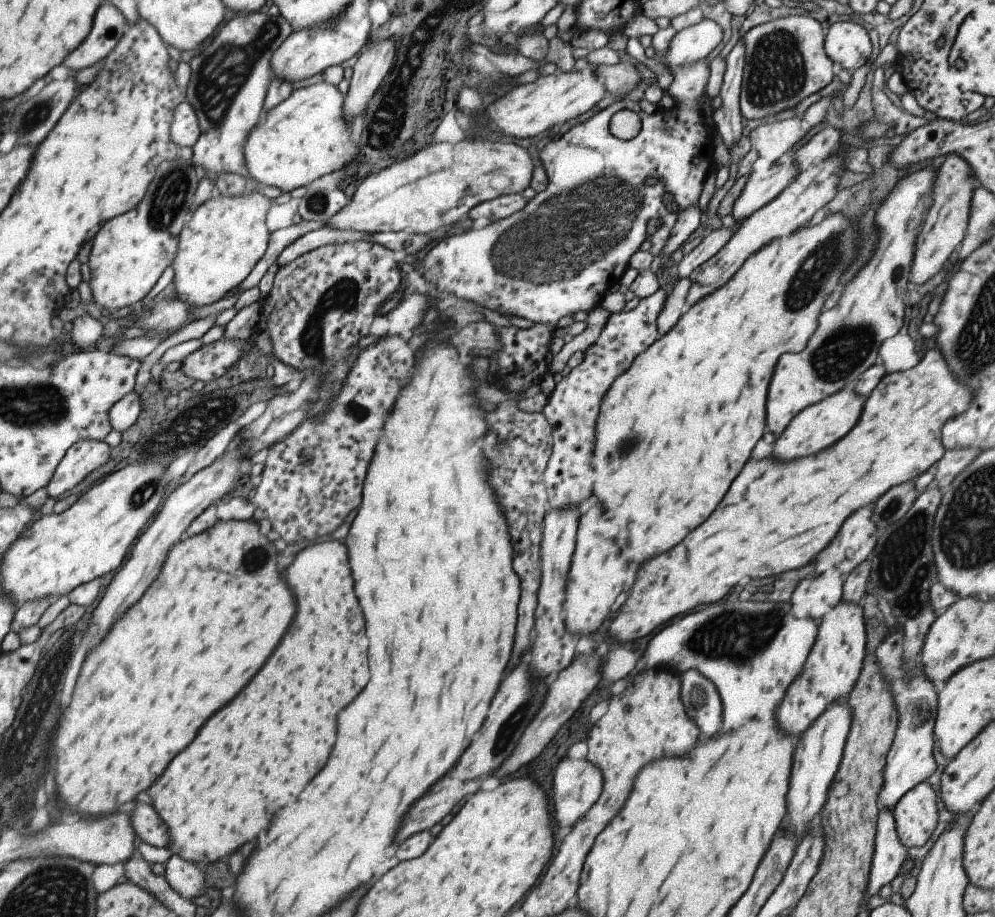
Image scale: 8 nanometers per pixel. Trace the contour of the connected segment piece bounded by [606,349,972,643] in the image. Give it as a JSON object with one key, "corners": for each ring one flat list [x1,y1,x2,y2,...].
{"corners":[[930,349,913,368,883,375,864,400,857,424,841,440,825,448,825,452,821,450,811,456,795,458,787,464,775,462,771,456,763,460,749,458,729,486,721,504,717,504,713,514,701,526,689,532,689,536,685,536,685,540,669,552,653,556,639,566,629,594,609,624,606,640,629,643,647,637,669,622,669,618,681,616,701,604,717,602,743,576,763,578,801,568,827,546,851,512,877,500,877,496,881,496,887,488,915,478,919,472,937,462,944,453,939,442,942,424,948,418,961,414,971,399,972,392,952,376,939,350]]}

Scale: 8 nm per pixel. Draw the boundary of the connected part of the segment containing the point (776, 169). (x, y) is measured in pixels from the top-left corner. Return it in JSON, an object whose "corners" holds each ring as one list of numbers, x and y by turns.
{"corners":[[795,161,767,167,765,172,751,174,744,184,743,192,735,199,731,216,742,222,752,212,772,201,787,185,792,184,798,170]]}

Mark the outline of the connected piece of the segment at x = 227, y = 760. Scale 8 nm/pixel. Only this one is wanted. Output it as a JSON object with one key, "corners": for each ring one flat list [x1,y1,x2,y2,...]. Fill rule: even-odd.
{"corners":[[321,542,303,548,287,568,285,580,297,604,289,630,249,684,205,722,205,728,199,730,193,742,173,758,159,780,147,790,157,816,166,826,167,849,184,861,215,862,229,856,243,842,257,838,261,828,267,828,279,806,297,800,305,784,323,768,331,752,337,712,369,682,365,658,367,638,361,634,361,622,357,632,351,632,347,626,349,614,359,620,361,614,353,596,345,546,339,542]]}

